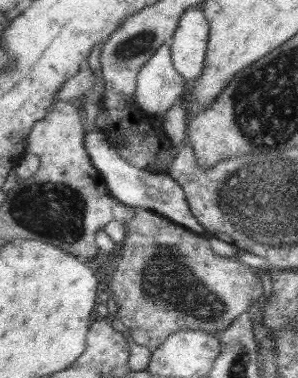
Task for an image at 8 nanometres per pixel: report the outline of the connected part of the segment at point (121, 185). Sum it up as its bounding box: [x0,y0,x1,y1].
[83,130,208,239]

